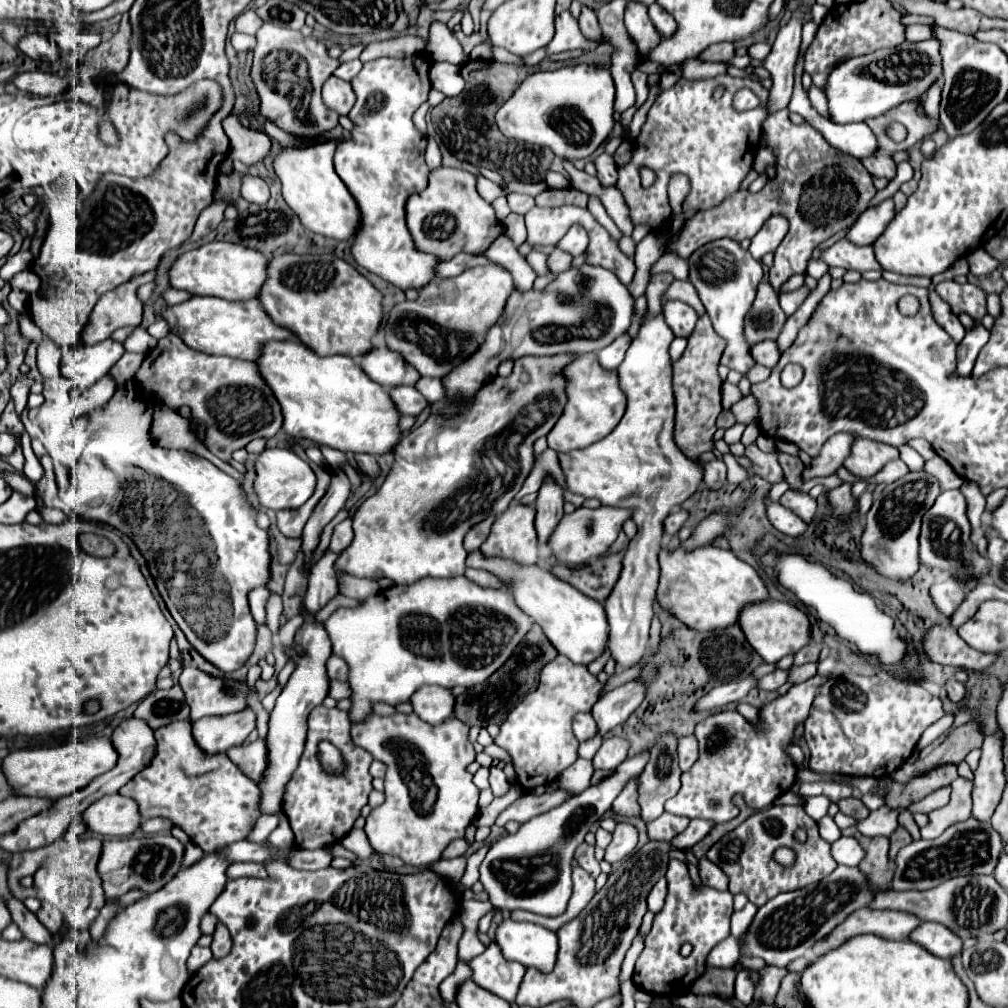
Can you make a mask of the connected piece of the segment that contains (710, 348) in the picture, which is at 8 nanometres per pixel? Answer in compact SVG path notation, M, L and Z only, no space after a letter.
M709 316L697 320L693 334L687 338L687 348L673 368L673 396L675 396L675 442L687 456L697 458L707 450L713 450L713 434L717 432L715 420L721 414L721 378L717 374L719 358L725 344L723 338L713 330Z

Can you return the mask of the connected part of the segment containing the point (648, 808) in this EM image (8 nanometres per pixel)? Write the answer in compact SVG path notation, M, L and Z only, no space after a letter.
M661 738L651 748L651 760L639 776L641 818L653 822L663 814L663 804L673 798L681 786L681 768L677 764L677 740Z

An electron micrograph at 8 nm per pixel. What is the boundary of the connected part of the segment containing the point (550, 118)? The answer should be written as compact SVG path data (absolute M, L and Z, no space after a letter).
M565 66L553 72L531 74L515 94L497 110L495 120L507 138L547 146L559 158L587 158L613 128L615 86L609 70L591 66Z

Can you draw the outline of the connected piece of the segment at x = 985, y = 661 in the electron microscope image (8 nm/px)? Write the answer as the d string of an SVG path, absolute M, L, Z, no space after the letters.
M953 626L931 628L923 644L927 656L937 664L985 670L997 658L997 656L987 656L983 652L975 652L975 648L971 648L963 638L957 636L957 630Z

